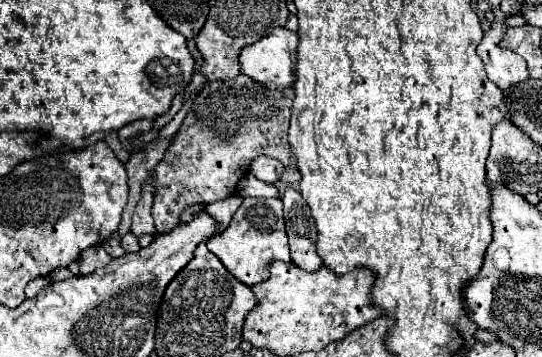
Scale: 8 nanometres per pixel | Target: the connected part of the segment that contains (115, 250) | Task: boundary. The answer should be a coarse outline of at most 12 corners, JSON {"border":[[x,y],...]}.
{"border":[[120,236],[105,240],[102,246],[113,258],[126,254],[120,246]]}

